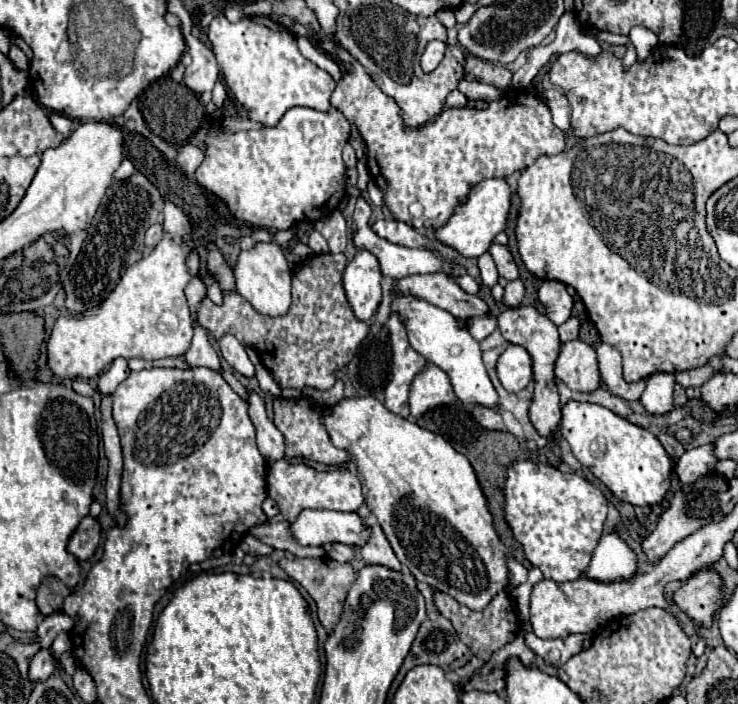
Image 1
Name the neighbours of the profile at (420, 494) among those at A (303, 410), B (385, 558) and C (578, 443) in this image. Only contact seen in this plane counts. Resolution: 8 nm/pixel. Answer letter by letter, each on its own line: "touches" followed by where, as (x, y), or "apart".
A: touches (329, 436)
B: touches (390, 545)
C: apart

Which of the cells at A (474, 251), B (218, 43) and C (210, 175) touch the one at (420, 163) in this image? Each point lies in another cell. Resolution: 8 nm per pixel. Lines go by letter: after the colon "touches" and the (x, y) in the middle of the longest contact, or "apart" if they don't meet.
A: touches (468, 197)
B: touches (332, 93)
C: touches (342, 113)

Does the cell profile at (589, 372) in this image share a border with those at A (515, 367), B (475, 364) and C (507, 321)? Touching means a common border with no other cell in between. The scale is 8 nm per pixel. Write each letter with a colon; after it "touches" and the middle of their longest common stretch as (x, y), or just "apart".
A: apart
B: apart
C: touches (555, 361)

